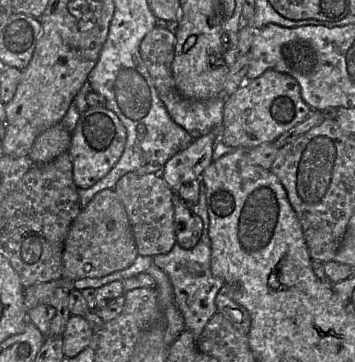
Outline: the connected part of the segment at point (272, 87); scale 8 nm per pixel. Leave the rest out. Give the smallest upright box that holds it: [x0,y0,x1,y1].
[220,70,311,149]

